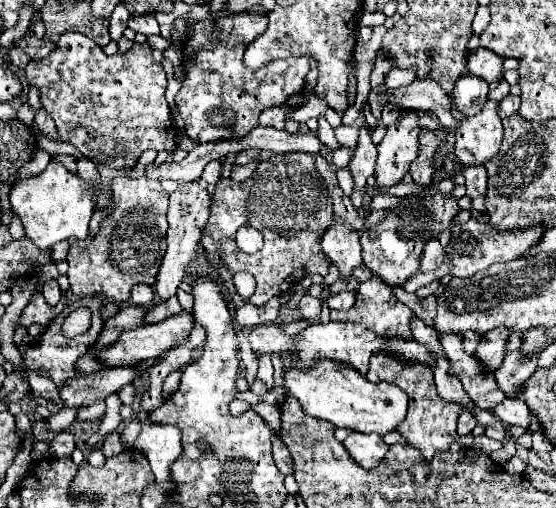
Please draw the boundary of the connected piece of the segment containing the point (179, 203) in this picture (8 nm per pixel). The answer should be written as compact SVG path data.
M198 182L182 184L178 190L174 190L170 194L170 204L168 204L168 212L166 212L166 218L168 218L168 232L166 232L168 248L166 248L166 254L164 254L162 266L160 266L158 276L156 276L156 284L154 284L154 290L162 300L176 296L178 286L190 274L190 266L196 262L202 232L208 224L208 216L210 216L210 194Z

